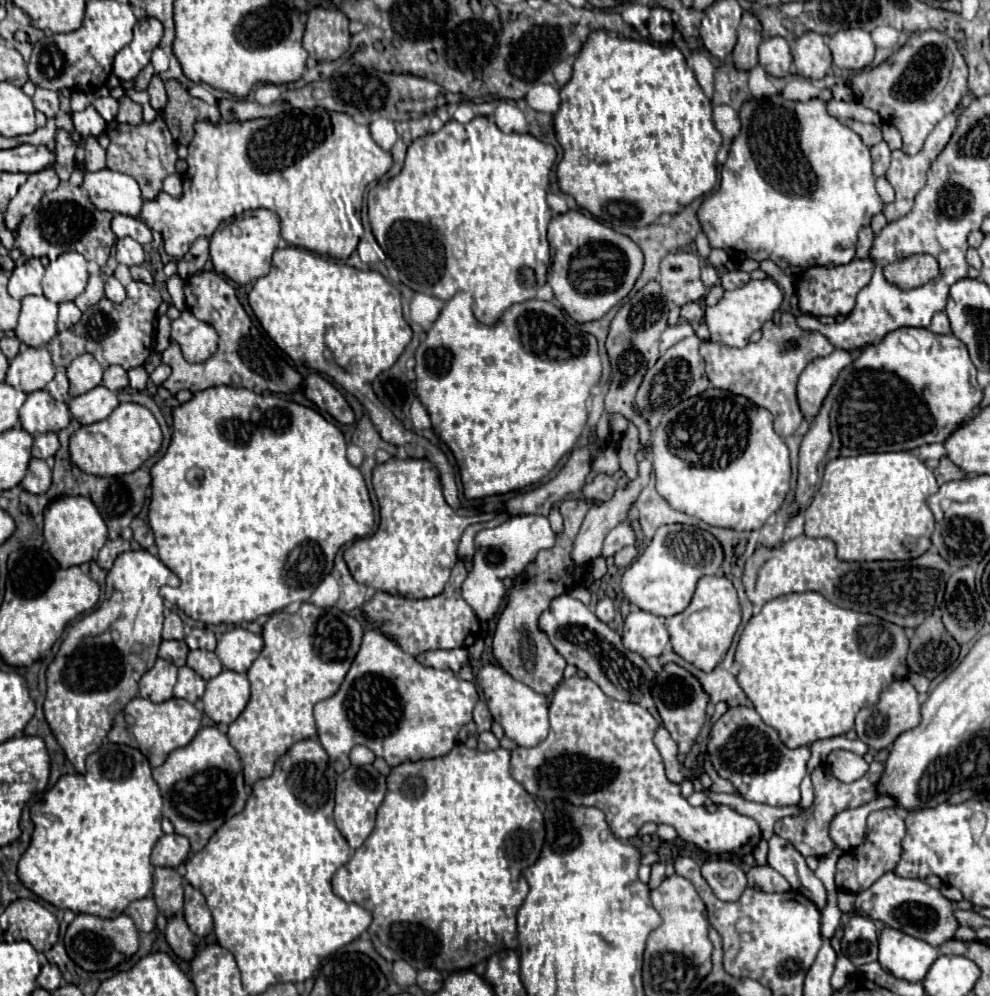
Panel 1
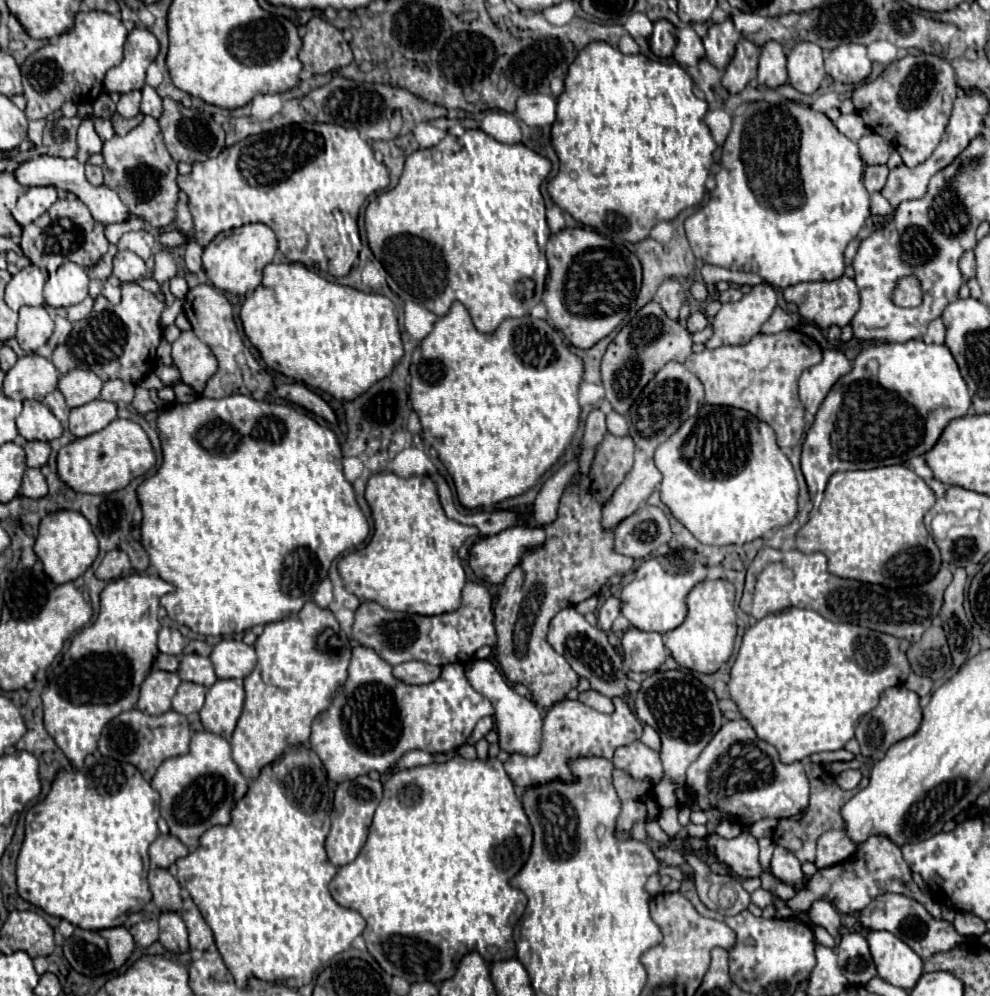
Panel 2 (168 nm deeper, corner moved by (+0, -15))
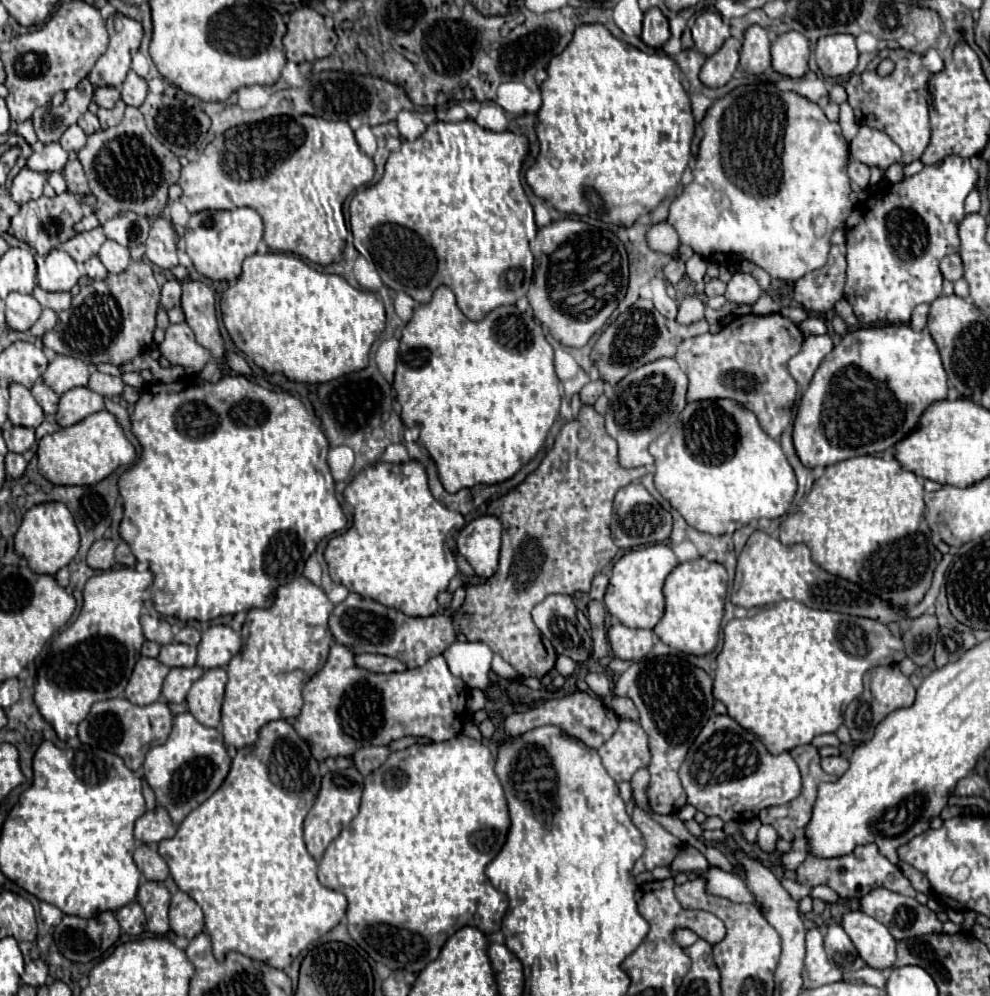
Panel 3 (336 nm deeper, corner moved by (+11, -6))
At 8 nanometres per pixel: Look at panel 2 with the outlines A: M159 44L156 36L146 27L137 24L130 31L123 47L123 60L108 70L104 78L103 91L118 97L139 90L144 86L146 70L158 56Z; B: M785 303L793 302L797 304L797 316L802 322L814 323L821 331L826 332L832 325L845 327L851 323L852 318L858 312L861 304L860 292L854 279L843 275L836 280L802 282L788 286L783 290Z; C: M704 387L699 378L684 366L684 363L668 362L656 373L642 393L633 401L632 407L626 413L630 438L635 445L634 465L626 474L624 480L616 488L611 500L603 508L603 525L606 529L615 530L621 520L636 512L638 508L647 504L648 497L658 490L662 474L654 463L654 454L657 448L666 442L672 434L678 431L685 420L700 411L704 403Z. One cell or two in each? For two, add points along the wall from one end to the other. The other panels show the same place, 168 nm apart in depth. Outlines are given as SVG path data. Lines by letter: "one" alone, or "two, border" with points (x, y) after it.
A: one
B: one
C: one

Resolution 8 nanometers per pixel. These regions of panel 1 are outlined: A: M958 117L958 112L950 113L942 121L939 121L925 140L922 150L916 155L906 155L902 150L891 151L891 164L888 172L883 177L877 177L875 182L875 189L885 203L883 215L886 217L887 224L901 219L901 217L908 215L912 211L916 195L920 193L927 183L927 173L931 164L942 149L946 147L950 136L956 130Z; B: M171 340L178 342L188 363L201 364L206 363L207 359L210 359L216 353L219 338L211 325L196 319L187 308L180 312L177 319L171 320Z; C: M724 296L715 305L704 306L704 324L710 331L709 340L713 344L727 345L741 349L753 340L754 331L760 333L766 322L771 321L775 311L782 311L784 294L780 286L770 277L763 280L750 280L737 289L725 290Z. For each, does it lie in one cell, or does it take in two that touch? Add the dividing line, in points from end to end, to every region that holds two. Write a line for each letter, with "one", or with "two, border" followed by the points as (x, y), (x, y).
A: two, border (885, 176), (894, 191), (894, 199), (885, 204)
B: one
C: one

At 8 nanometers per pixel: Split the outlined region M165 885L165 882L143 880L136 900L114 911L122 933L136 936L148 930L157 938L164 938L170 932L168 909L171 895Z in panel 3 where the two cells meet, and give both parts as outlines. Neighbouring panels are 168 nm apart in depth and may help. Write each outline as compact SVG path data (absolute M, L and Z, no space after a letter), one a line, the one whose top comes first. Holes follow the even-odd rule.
M143 880L136 897L146 915L146 930L157 938L164 938L170 932L168 909L171 895L165 885L165 882Z
M137 900L114 911L114 916L119 922L122 933L126 933L126 935L136 936L146 930L146 915Z

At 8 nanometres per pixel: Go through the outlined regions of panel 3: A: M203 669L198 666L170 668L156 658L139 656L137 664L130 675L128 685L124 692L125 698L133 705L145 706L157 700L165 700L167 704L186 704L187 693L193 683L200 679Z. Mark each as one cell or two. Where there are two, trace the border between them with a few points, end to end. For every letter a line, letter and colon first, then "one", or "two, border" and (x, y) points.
A: two, border (170, 668), (162, 682), (161, 698)

